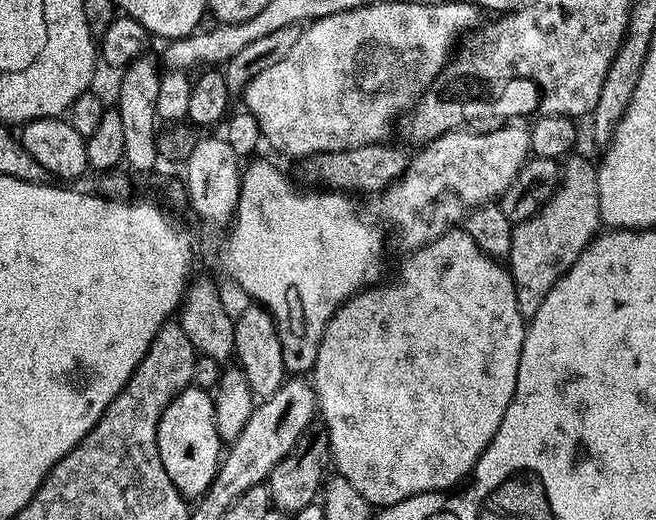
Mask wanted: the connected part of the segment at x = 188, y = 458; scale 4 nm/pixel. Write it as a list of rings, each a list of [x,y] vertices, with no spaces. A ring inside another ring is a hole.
[[[189,386],[164,408],[156,431],[158,454],[170,482],[185,498],[199,498],[208,491],[222,459],[222,441],[216,430],[216,406],[205,389]]]

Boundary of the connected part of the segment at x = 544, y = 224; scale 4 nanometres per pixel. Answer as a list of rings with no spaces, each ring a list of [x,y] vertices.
[[[572,154],[563,161],[560,182],[556,192],[543,204],[535,214],[526,218],[512,229],[513,241],[510,242],[509,254],[506,257],[506,267],[512,273],[514,290],[518,298],[518,310],[525,318],[530,318],[542,306],[546,294],[574,266],[574,262],[584,253],[585,248],[592,243],[594,237],[601,231],[600,207],[598,206],[598,168],[584,156]]]

